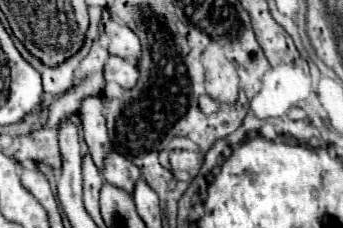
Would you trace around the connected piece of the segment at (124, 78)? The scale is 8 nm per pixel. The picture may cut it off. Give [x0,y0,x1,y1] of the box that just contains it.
[104,56,138,90]

